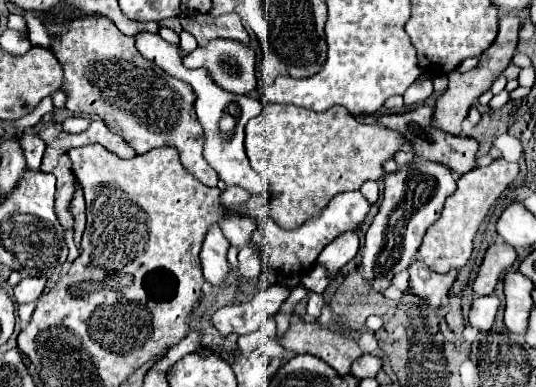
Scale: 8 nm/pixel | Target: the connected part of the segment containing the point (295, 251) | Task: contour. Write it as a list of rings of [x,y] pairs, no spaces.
[[[348,191],[348,193],[340,193],[336,195],[330,205],[326,205],[322,209],[320,215],[316,217],[310,217],[300,229],[294,229],[294,231],[286,231],[286,229],[280,229],[272,217],[260,217],[258,219],[258,227],[252,235],[252,241],[250,245],[258,247],[264,255],[264,265],[276,269],[276,271],[282,271],[284,275],[294,275],[294,273],[304,273],[308,271],[320,251],[330,243],[334,241],[338,235],[342,235],[344,231],[354,231],[366,217],[366,213],[370,211],[370,203],[368,199],[360,193],[360,191]]]

